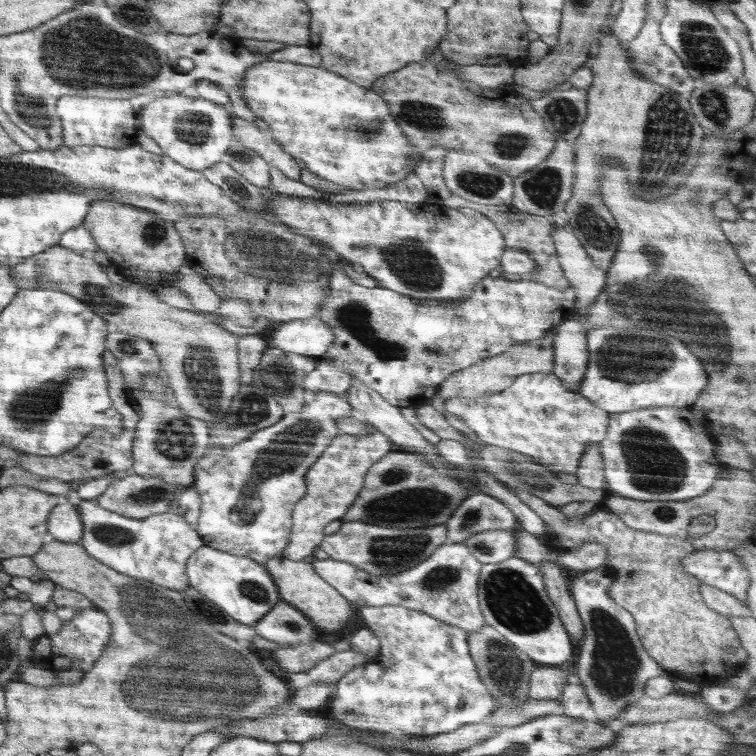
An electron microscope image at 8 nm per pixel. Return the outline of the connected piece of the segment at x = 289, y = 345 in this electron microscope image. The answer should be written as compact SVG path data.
M313 316L277 324L265 336L270 348L280 348L284 353L291 352L316 359L326 355L335 339L332 328Z

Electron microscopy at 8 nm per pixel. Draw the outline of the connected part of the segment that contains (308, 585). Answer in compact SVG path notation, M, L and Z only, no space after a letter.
M284 556L269 558L264 567L272 576L282 601L291 604L316 628L324 632L336 632L344 627L348 618L352 616L352 603L346 600L332 585L320 578L312 564L304 561L293 561Z

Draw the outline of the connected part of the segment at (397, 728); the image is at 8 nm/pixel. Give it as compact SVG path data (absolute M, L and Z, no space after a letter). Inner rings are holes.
M364 606L360 607L359 613L369 630L380 639L379 653L366 664L353 668L337 682L329 704L321 709L323 715L336 719L352 730L380 730L380 733L390 732L397 736L430 736L488 719L495 711L495 700L476 670L469 653L468 634L463 628L403 606Z

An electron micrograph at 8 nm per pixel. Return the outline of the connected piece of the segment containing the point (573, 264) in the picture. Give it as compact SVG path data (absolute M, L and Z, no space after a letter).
M556 227L551 237L562 267L564 276L576 291L574 308L588 308L596 302L606 286L606 271L598 268L588 256L572 230Z

